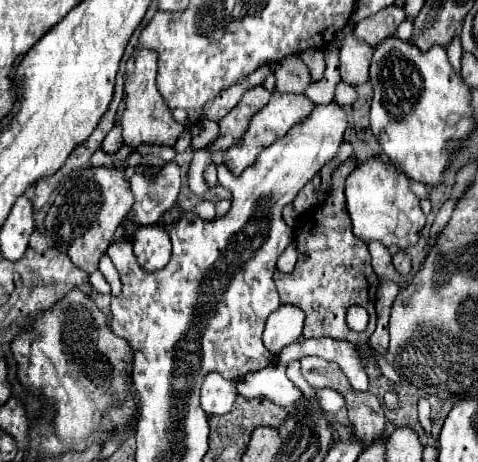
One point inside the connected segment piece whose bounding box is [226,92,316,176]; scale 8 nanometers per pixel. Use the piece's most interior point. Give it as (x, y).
(283, 111)

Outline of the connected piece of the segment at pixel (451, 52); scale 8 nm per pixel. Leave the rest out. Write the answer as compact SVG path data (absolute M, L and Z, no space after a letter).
M456 36L454 42L446 48L448 50L448 58L450 58L450 64L454 68L454 72L460 72L460 56L462 56L462 46L460 46L460 38Z

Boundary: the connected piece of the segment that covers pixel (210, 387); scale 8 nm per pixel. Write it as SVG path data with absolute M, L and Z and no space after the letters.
M210 372L210 376L206 376L206 380L202 382L200 406L208 416L210 414L228 414L232 410L236 396L238 396L236 382L226 380L216 372L214 374Z

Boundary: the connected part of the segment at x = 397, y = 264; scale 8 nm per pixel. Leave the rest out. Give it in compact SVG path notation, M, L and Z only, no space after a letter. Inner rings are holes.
M400 250L398 254L394 254L394 256L392 256L392 264L394 264L394 268L396 268L396 270L398 270L402 276L410 274L410 270L412 270L410 256L408 256L404 250Z

